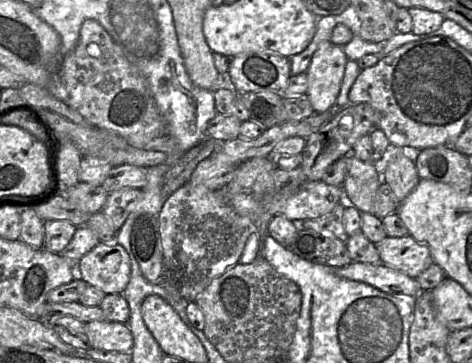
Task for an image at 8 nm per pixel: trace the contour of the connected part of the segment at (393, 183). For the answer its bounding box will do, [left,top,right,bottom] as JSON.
[373,144,420,203]

